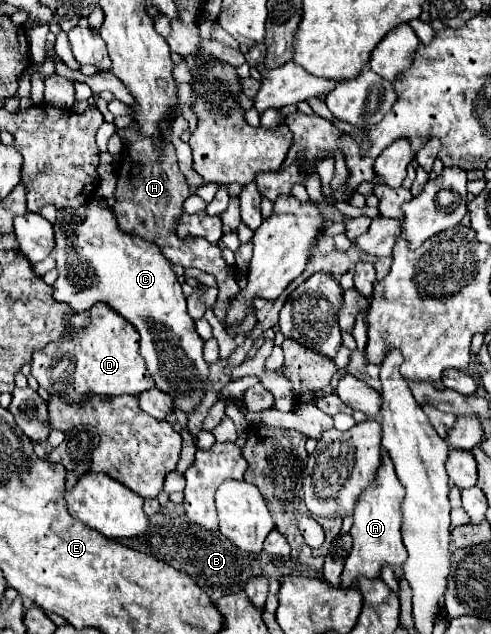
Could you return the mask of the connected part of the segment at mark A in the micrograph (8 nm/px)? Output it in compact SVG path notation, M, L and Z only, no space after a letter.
M381 455L381 467L377 471L375 481L365 489L361 495L355 513L353 513L353 527L351 527L351 537L353 537L353 547L351 553L345 561L343 573L341 573L341 587L353 587L353 581L357 577L367 577L375 579L381 573L383 565L389 567L401 567L403 561L407 559L407 551L401 539L401 501L403 501L405 489L399 483L393 461L389 455Z

